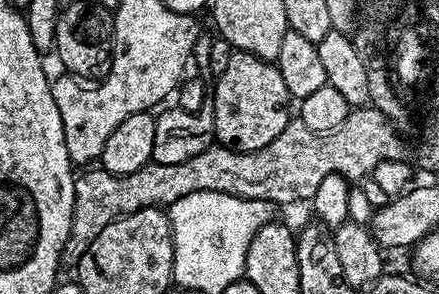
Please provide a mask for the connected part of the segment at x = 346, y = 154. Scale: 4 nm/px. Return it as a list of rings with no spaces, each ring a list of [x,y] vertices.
[[[369,106],[352,109],[351,113],[347,114],[345,122],[328,134],[315,133],[305,127],[305,122],[297,116],[292,117],[288,119],[284,131],[259,150],[233,150],[227,146],[213,144],[209,149],[187,160],[185,164],[157,164],[150,161],[136,172],[120,175],[109,173],[102,168],[84,169],[82,171],[84,174],[80,173],[75,180],[75,211],[71,221],[69,240],[63,249],[62,265],[71,266],[71,268],[78,267],[81,256],[87,251],[89,244],[93,244],[93,240],[97,240],[97,236],[101,236],[101,232],[109,228],[109,224],[115,222],[116,219],[146,207],[167,208],[183,196],[193,194],[193,192],[215,191],[243,199],[268,200],[277,206],[301,200],[310,201],[319,189],[321,181],[329,174],[342,174],[348,181],[355,182],[357,179],[360,181],[365,177],[371,178],[379,162],[406,159],[407,153],[405,153],[402,138],[402,135],[391,129],[390,120],[383,112]]]

